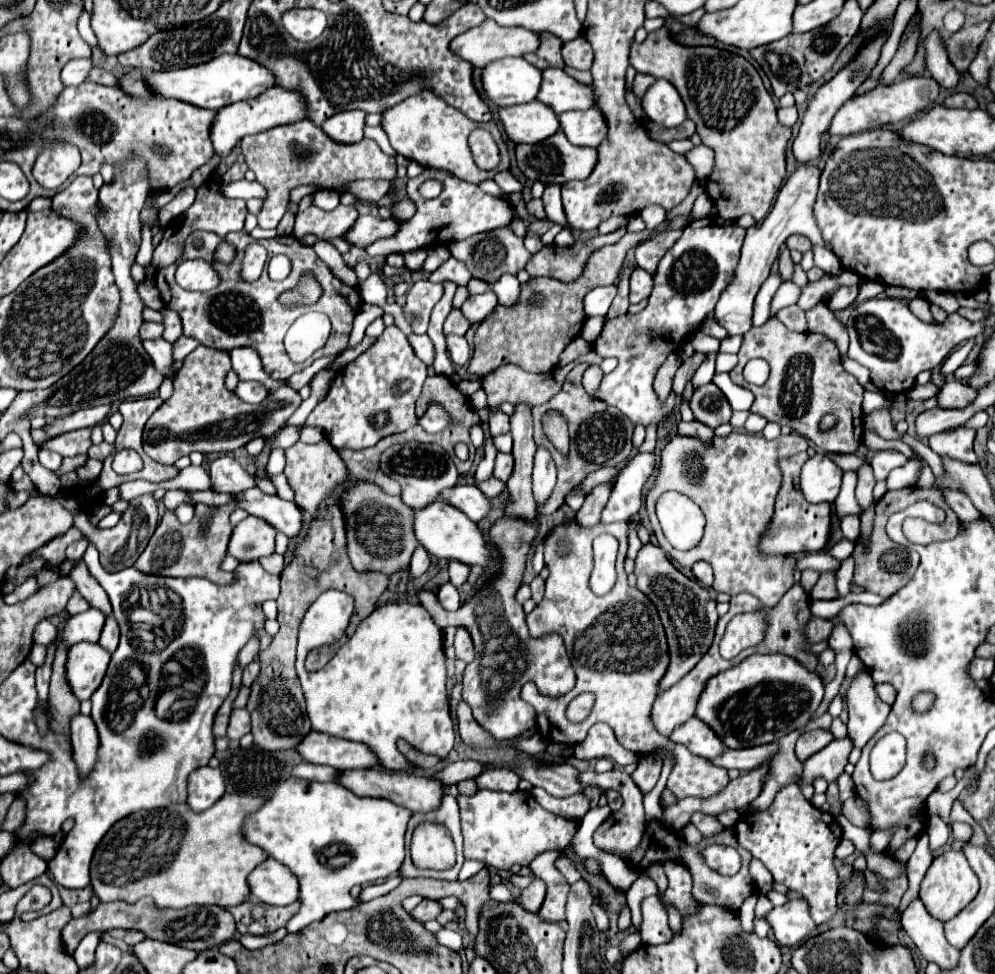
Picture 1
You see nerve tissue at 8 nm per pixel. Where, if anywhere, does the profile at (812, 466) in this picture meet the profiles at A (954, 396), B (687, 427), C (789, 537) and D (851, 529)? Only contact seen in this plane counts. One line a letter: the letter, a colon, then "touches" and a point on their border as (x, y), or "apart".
A: apart
B: apart
C: touches (802, 491)
D: apart

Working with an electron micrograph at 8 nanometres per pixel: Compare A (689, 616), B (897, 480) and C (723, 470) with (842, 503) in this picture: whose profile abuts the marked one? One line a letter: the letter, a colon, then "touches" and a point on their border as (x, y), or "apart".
A: apart
B: apart
C: apart

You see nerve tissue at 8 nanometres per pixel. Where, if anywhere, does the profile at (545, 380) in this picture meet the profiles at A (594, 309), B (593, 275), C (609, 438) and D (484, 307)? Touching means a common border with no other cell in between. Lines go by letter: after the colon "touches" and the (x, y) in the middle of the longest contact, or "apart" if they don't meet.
A: apart
B: touches (519, 367)
C: touches (558, 391)
D: apart

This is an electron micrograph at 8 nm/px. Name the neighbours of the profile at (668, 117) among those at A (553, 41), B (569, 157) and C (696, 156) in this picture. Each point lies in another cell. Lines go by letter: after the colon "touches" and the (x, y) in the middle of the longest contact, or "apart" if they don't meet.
A: apart
B: apart
C: apart

